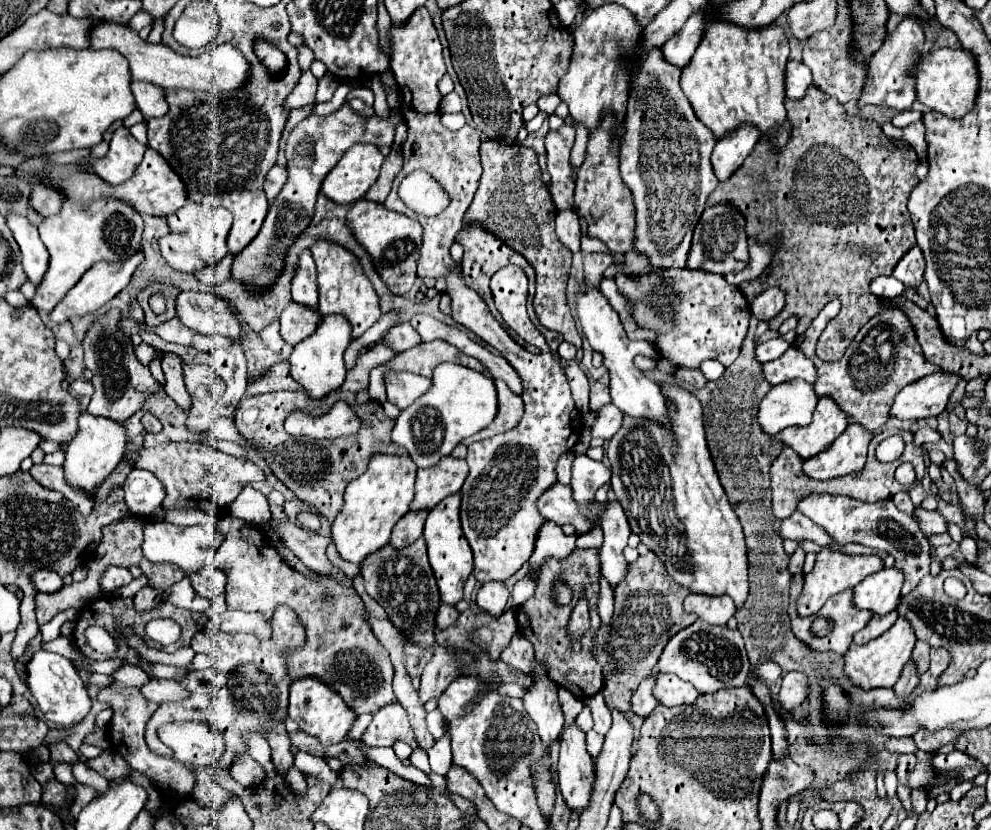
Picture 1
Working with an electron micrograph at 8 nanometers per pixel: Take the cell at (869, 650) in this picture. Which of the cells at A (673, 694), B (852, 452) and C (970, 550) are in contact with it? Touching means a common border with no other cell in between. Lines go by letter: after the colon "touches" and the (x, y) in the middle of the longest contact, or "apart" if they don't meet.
A: apart
B: apart
C: apart

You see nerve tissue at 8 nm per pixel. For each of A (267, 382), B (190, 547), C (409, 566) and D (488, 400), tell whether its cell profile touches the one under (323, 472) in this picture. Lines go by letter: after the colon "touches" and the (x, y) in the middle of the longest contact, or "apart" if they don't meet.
A: touches (275, 390)
B: apart
C: apart
D: touches (397, 443)

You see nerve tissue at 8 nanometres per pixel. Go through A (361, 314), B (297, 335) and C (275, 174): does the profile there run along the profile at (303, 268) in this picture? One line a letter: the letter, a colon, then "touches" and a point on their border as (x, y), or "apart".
A: touches (315, 277)
B: touches (303, 304)
C: apart

